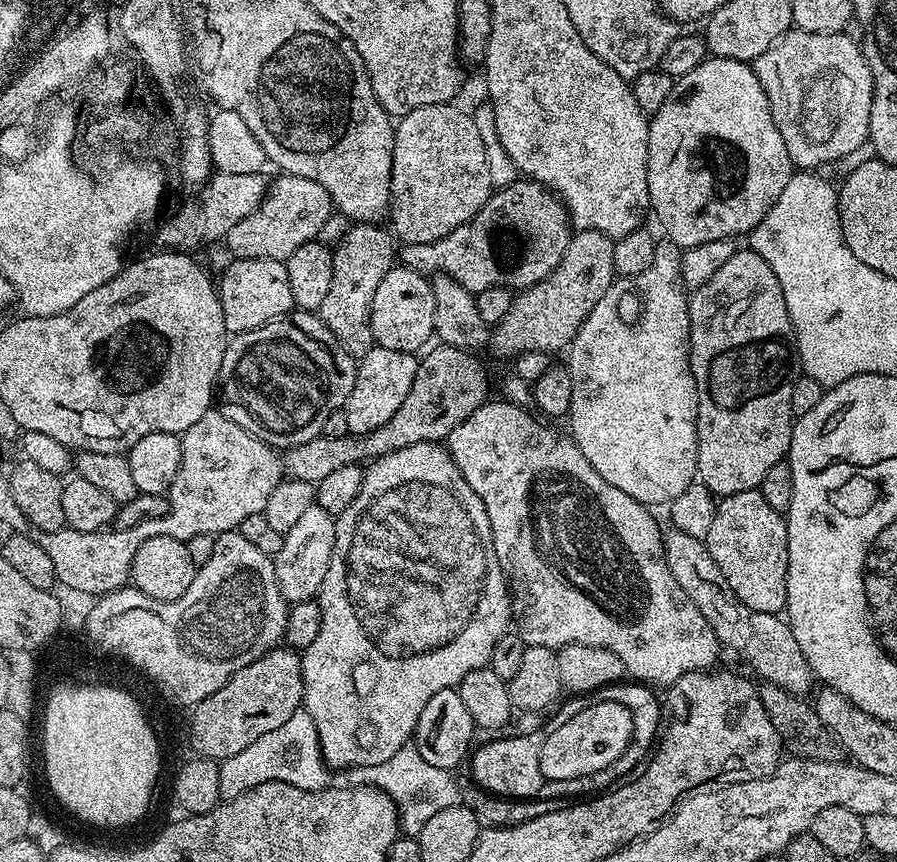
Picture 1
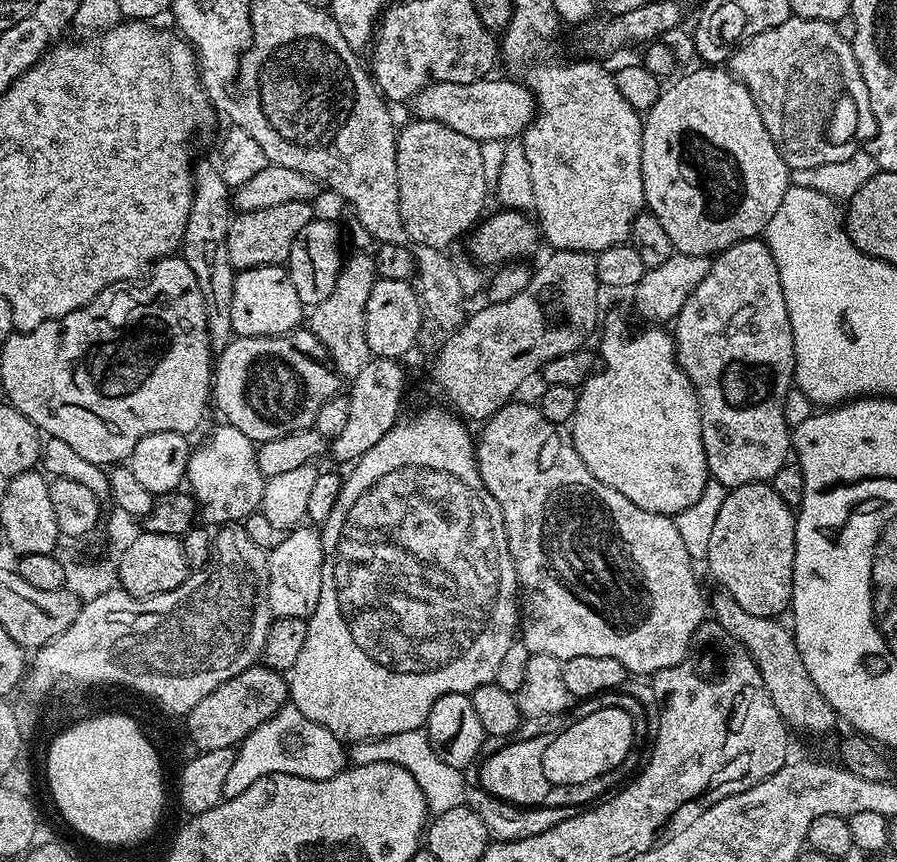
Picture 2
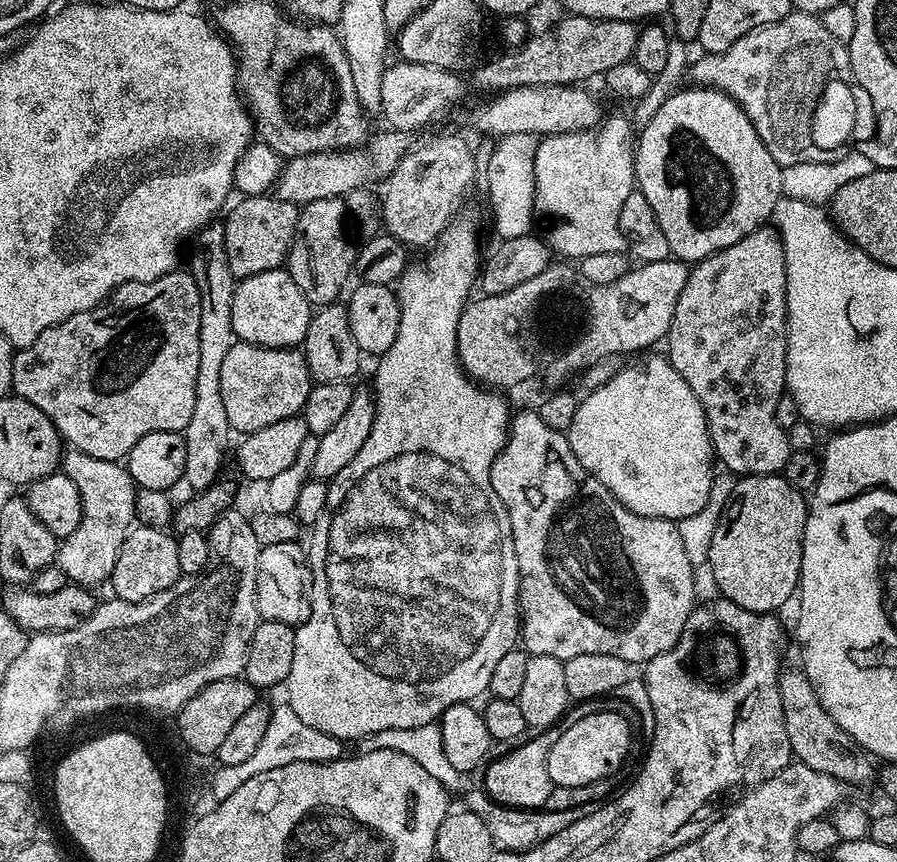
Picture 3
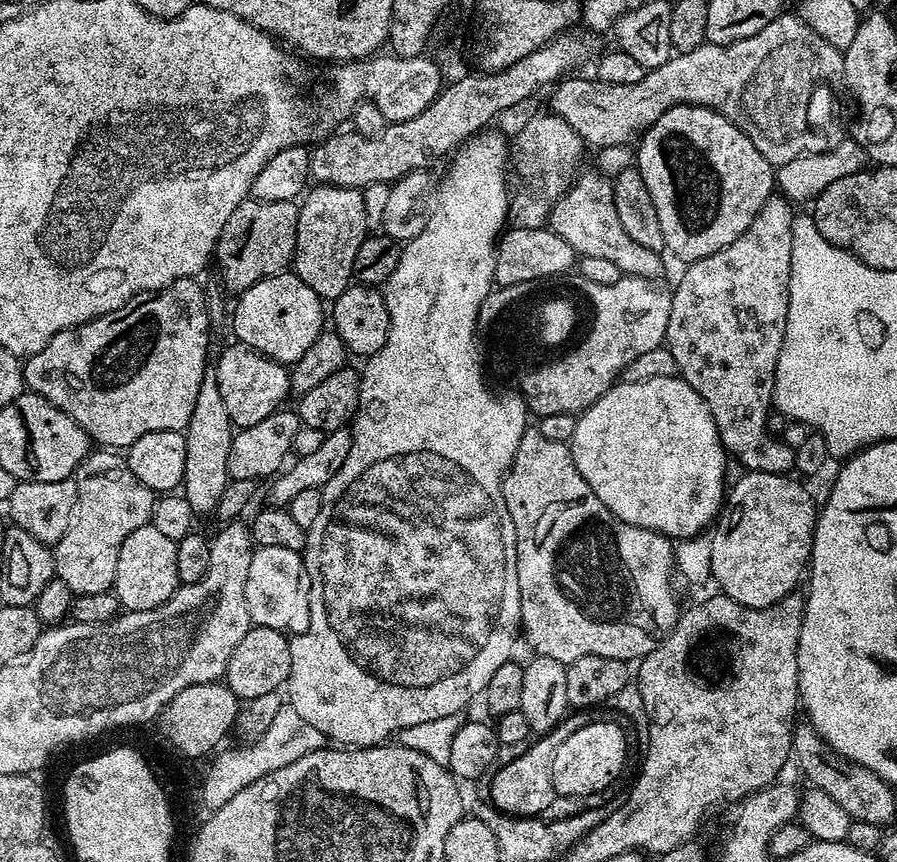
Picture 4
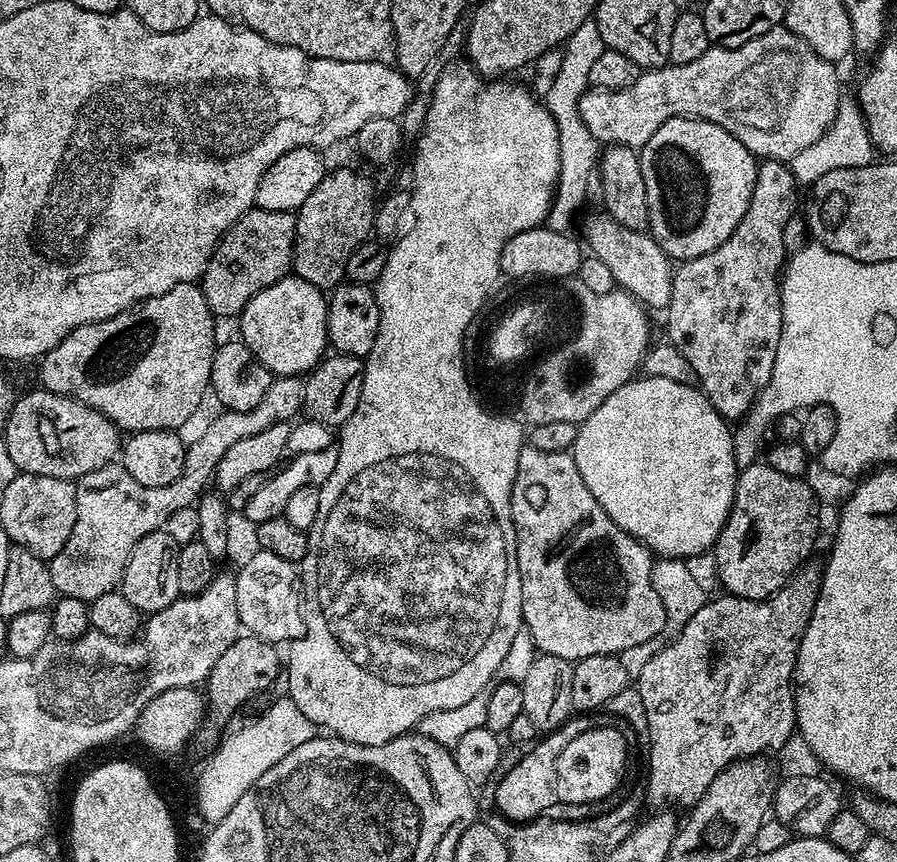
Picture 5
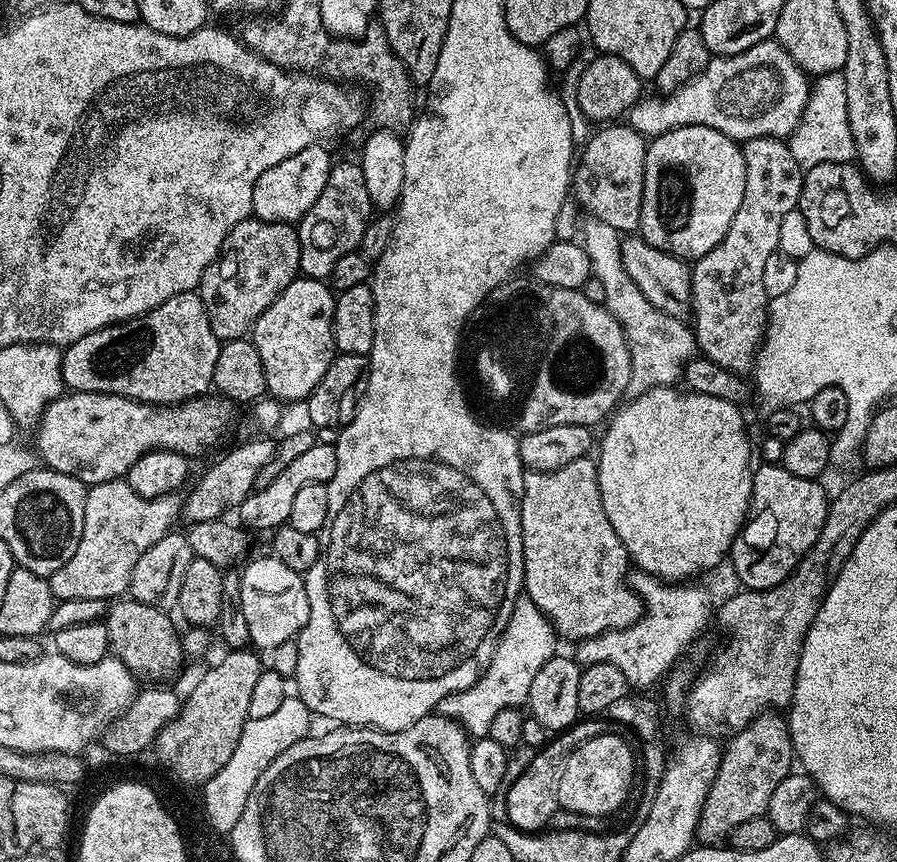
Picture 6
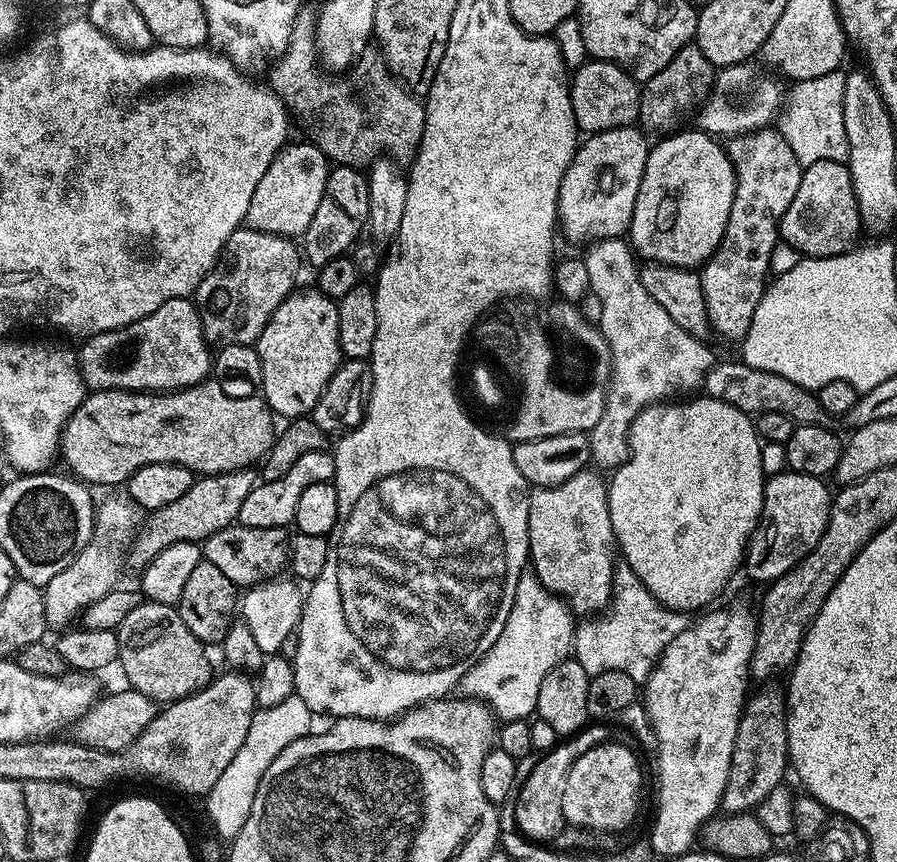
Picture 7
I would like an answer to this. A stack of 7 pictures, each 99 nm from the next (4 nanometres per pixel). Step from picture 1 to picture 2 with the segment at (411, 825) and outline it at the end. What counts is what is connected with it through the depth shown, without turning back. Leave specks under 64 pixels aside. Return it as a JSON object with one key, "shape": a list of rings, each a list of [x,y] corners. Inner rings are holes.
{"shape":[[[424,728],[353,743],[347,749],[346,756],[352,764],[358,766],[366,766],[374,762],[402,766],[414,778],[414,782],[418,782],[428,803],[429,813],[439,814],[446,810],[454,810],[464,804],[465,773],[454,766],[446,766],[446,762],[442,762],[442,758],[438,758],[438,754],[434,754],[434,750],[430,746],[430,738]]]}

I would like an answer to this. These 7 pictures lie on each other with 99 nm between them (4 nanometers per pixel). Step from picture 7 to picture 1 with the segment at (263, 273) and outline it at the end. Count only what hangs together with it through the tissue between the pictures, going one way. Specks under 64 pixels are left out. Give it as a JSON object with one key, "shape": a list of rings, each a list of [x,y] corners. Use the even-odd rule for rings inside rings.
{"shape":[[[277,175],[277,180],[271,181],[268,194],[254,210],[254,214],[246,214],[234,230],[226,237],[226,245],[235,259],[242,258],[274,258],[287,261],[294,250],[303,244],[311,244],[316,236],[328,224],[328,219],[334,215],[334,205],[330,194],[309,178],[290,175]]]}

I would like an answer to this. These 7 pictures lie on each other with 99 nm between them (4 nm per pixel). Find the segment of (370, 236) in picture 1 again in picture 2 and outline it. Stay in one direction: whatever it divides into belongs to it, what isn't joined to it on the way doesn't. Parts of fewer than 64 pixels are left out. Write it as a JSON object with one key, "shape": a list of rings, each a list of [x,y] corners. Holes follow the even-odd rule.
{"shape":[[[371,255],[352,256],[343,261],[336,289],[322,302],[318,302],[307,313],[306,324],[312,327],[312,332],[316,335],[316,340],[328,351],[327,359],[331,367],[335,369],[341,377],[351,378],[358,374],[362,363],[362,344],[358,339],[358,332],[352,329],[352,324],[356,326],[363,323],[362,309],[366,304],[366,298],[370,294],[372,285],[376,283],[378,277],[374,271],[374,260]]]}

